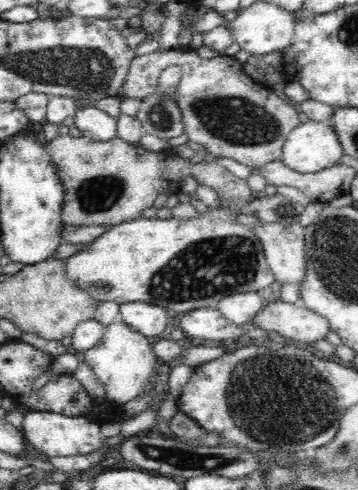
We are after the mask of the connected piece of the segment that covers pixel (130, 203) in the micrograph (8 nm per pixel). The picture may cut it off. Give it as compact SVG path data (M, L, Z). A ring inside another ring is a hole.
M59 135L44 144L44 149L58 171L65 190L62 209L64 226L75 229L87 226L116 226L138 219L141 212L154 206L160 194L179 194L184 177L194 177L198 184L211 187L221 197L254 198L247 181L236 177L216 162L191 164L173 151L154 152L137 143L114 137L110 141L94 141L86 137Z

